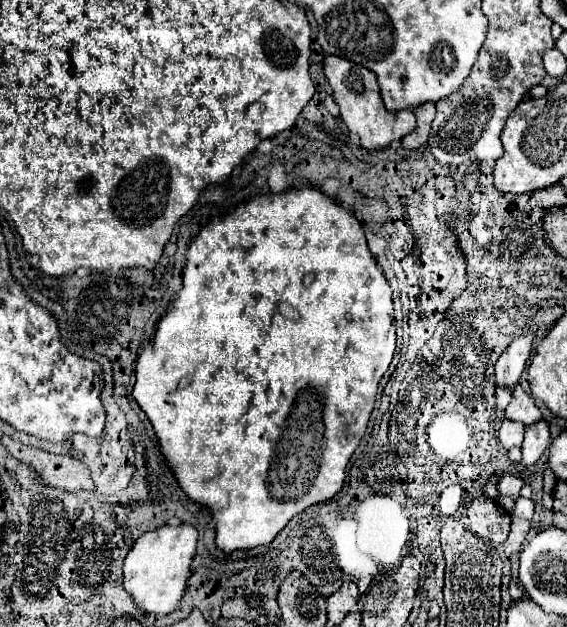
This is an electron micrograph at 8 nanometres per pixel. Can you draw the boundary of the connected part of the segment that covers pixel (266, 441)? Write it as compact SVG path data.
M317 187L255 195L241 203L233 213L221 219L211 219L191 241L187 265L183 269L183 287L173 301L173 309L159 321L153 335L153 347L143 349L137 359L133 397L153 423L165 459L181 489L191 497L191 501L211 509L217 523L215 541L221 551L229 553L235 549L251 549L271 543L293 515L301 513L313 503L331 499L341 489L345 467L365 435L367 421L375 407L379 381L395 351L391 295L391 287L369 251L363 223Z

